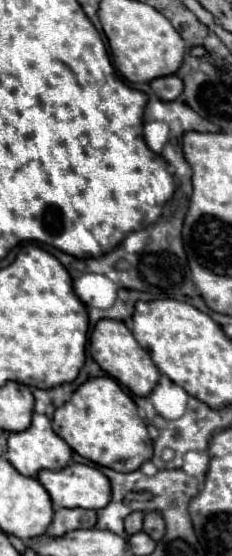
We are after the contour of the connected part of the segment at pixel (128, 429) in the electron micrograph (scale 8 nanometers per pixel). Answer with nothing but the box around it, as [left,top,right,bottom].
[52,376,152,472]

